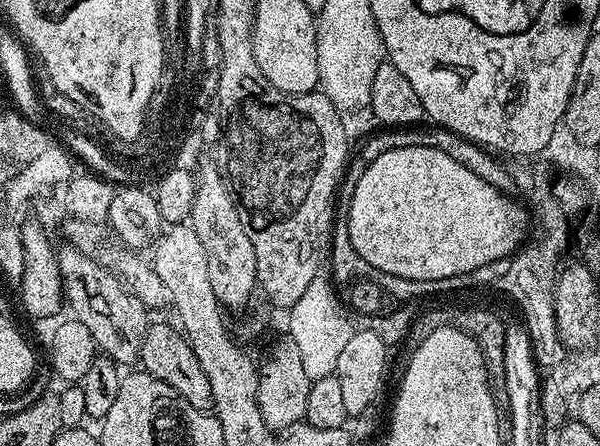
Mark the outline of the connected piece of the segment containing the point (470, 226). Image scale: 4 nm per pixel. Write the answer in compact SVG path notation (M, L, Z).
M436 146L392 148L376 156L376 160L368 164L364 176L353 183L352 189L344 227L355 253L381 272L406 277L413 282L441 284L452 278L473 275L475 270L489 267L493 262L509 259L526 242L532 222L521 201L513 202L510 196L488 184L488 180L480 180L476 172L468 172L464 164L452 160L446 150Z

